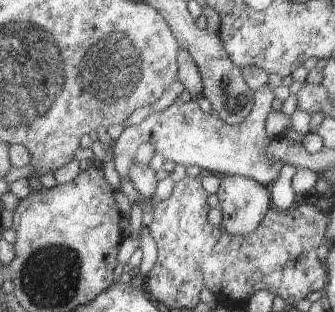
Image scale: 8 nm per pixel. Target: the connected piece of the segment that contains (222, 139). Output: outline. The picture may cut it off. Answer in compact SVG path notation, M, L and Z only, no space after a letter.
M271 79L255 92L254 109L241 124L229 124L216 114L202 111L202 107L192 98L191 101L186 103L176 102L175 100L165 110L154 112L142 123L124 129L116 141L116 149L112 149L112 153L109 155L110 158L113 158L114 168L118 176L121 179L128 179L138 147L142 143L151 143L155 146L155 152L164 155L165 160L174 161L176 164L182 164L186 167L197 165L202 169L203 173L220 174L222 177L244 176L259 181L262 185L274 185L283 170L283 163L277 162L268 151L273 138L267 132L267 117L272 111L272 103L276 99L276 95L272 90L274 84L275 80Z

